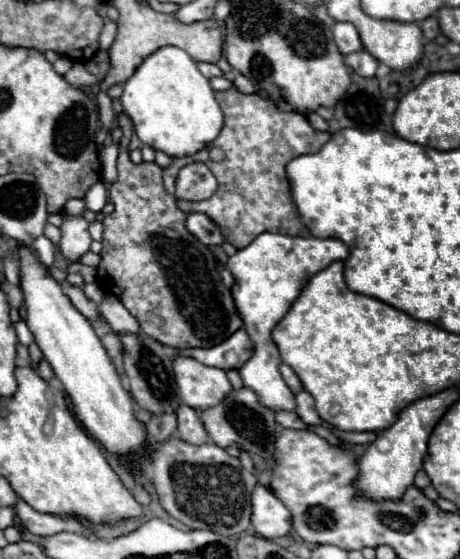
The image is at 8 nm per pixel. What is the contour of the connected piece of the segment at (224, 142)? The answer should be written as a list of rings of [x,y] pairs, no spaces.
[[[234,85],[226,91],[216,91],[216,101],[220,103],[220,109],[224,113],[224,127],[220,131],[220,135],[212,141],[210,147],[220,147],[224,151],[224,159],[222,161],[212,161],[208,151],[210,147],[204,147],[200,149],[198,153],[194,155],[186,155],[186,157],[172,157],[172,163],[170,167],[164,169],[162,173],[162,181],[164,181],[164,187],[168,193],[174,193],[174,185],[176,185],[176,175],[178,171],[188,165],[188,163],[194,163],[194,161],[202,161],[210,167],[210,171],[214,173],[214,177],[218,179],[218,191],[206,199],[206,201],[178,201],[178,207],[184,211],[184,213],[192,213],[192,211],[198,211],[198,213],[204,213],[208,215],[216,227],[220,229],[222,237],[226,243],[232,243],[236,249],[242,249],[246,247],[256,235],[264,233],[264,231],[270,231],[270,233],[284,233],[284,235],[300,235],[300,237],[308,237],[308,229],[300,223],[298,219],[298,213],[296,213],[296,207],[290,199],[290,185],[284,175],[284,169],[286,169],[286,163],[290,159],[294,159],[296,155],[304,155],[304,153],[316,153],[328,139],[330,139],[330,133],[328,131],[316,131],[312,129],[312,125],[308,123],[306,115],[302,113],[284,113],[276,107],[276,103],[272,99],[266,99],[266,97],[260,97],[258,93],[240,93]]]

